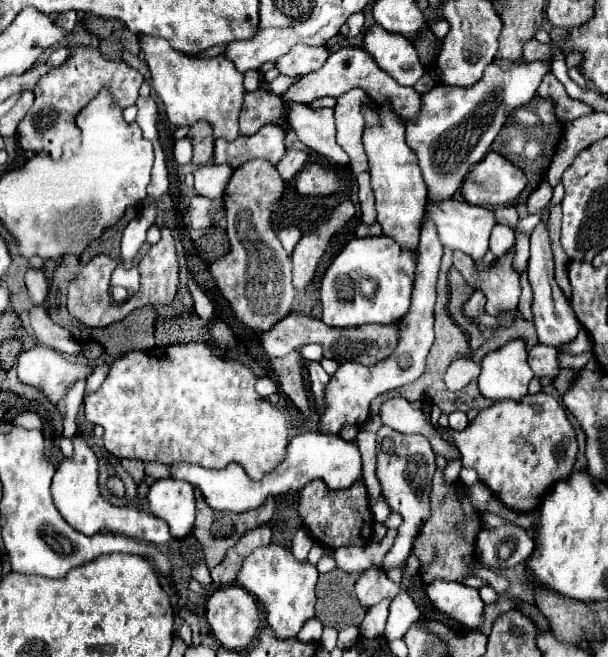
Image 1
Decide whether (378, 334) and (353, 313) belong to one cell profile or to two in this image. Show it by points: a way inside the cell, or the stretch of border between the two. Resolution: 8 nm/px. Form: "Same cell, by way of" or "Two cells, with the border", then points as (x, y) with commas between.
Two cells, with the border (320, 316), (323, 320), (323, 323), (326, 323), (331, 327), (338, 328), (354, 327), (366, 324), (390, 325), (396, 323)

